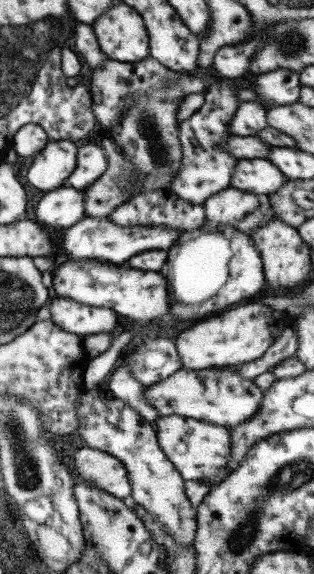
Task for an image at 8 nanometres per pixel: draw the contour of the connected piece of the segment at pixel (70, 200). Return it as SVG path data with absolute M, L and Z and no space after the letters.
M71 186L45 193L35 208L35 221L55 231L65 230L85 217L85 191Z

